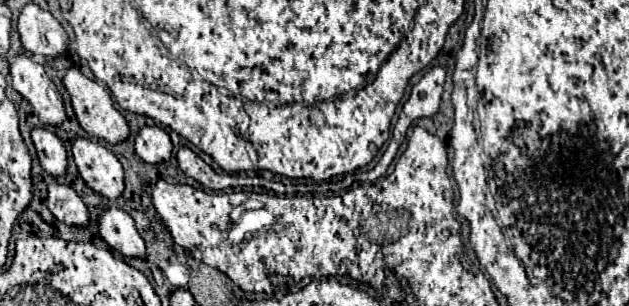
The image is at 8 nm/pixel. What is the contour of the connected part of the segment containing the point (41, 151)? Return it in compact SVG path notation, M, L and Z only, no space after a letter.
M37 126L31 130L31 140L35 144L41 168L51 176L63 176L67 168L67 152L57 134Z

